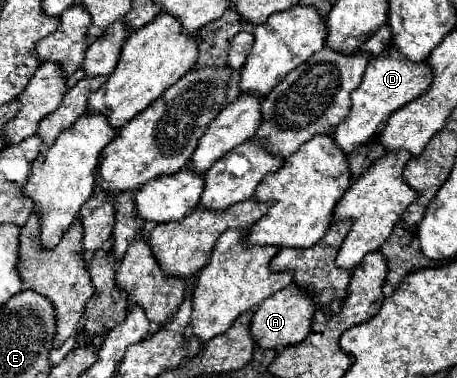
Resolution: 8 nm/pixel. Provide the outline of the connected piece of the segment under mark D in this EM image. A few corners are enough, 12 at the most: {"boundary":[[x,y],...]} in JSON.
{"boundary":[[391,46],[369,58],[335,144],[353,154],[431,84]]}

